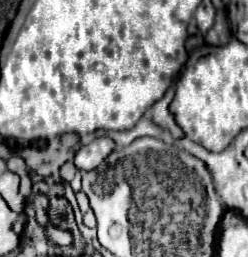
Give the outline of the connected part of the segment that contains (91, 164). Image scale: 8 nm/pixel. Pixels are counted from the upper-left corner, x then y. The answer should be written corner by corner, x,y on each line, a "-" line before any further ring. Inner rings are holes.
97,137
93,143
83,145
75,155
75,167
81,171
93,171
97,169
115,149
113,139
109,137

